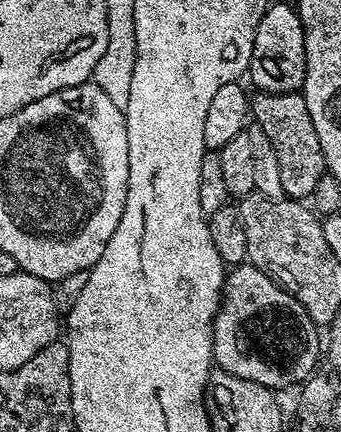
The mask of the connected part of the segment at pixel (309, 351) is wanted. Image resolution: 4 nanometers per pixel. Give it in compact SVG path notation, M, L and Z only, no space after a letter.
M250 263L234 266L223 279L223 299L213 326L213 361L218 368L252 381L272 391L280 391L286 385L302 383L316 372L315 364L321 361L321 333L315 321L309 319L305 307L297 303L292 293L278 285L267 273Z

